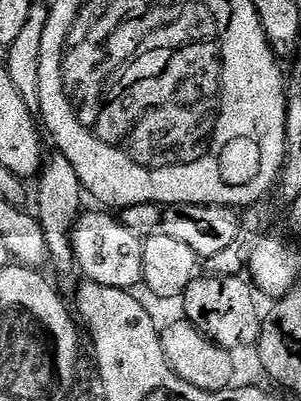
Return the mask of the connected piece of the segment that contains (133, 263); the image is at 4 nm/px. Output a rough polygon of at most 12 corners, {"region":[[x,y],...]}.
{"region":[[83,211],[70,233],[91,284],[142,284],[143,237],[109,211]]}

